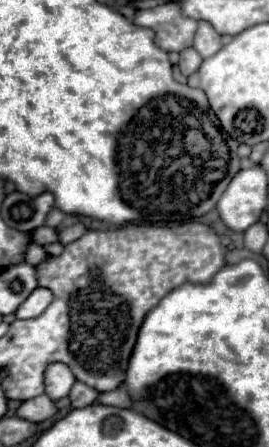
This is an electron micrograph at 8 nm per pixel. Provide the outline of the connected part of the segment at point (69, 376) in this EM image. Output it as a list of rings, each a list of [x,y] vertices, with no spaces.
[[[53,362],[47,366],[47,370],[45,370],[45,394],[51,400],[59,400],[59,398],[69,396],[73,382],[75,382],[75,376],[69,370],[69,366],[65,366],[61,362]]]

